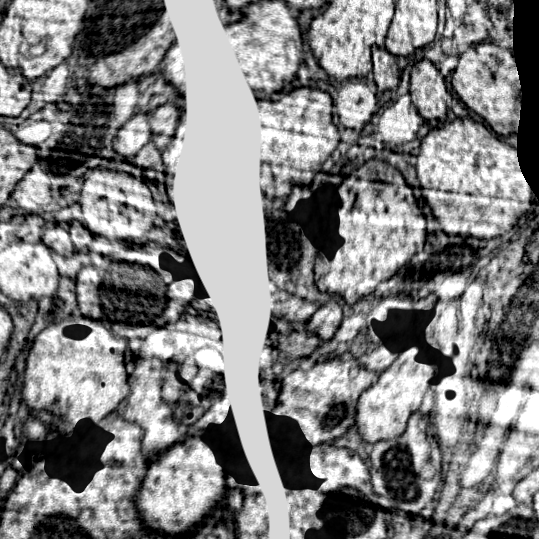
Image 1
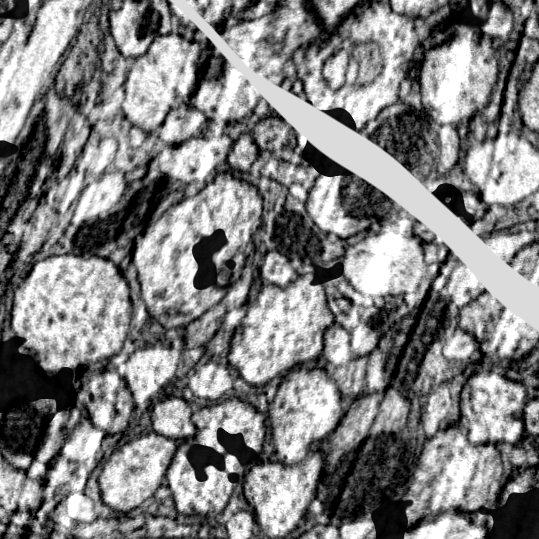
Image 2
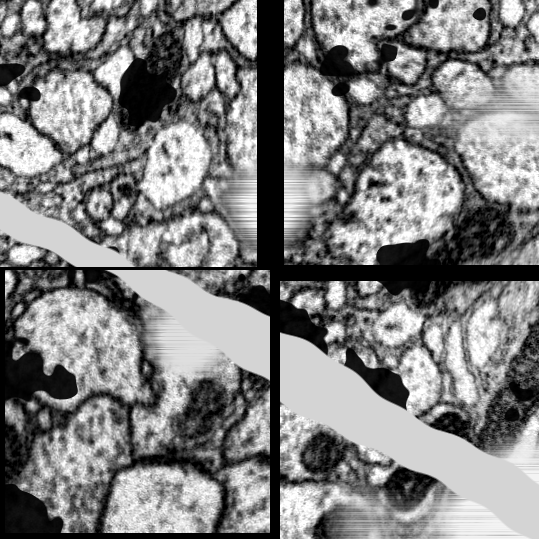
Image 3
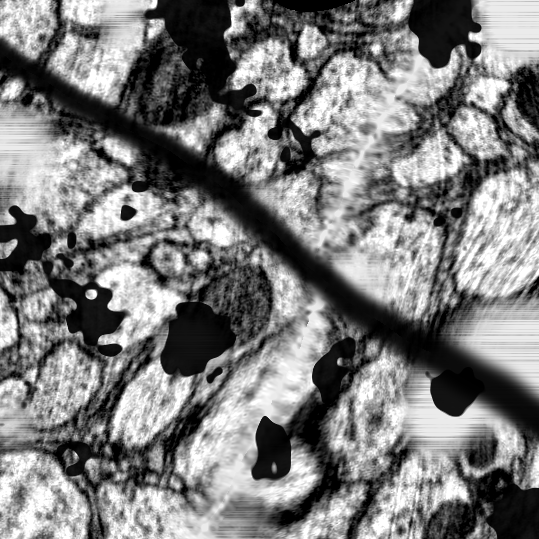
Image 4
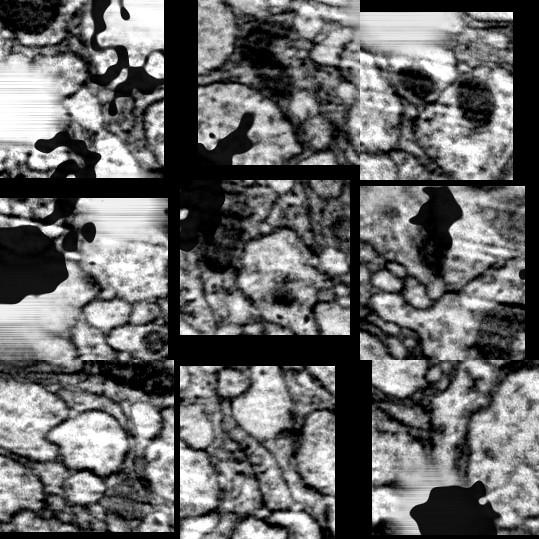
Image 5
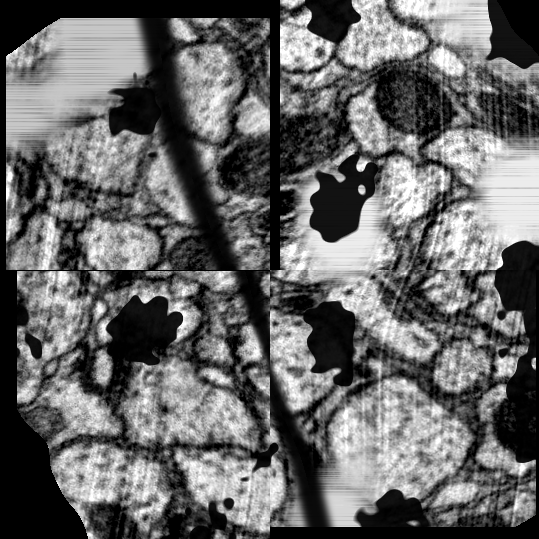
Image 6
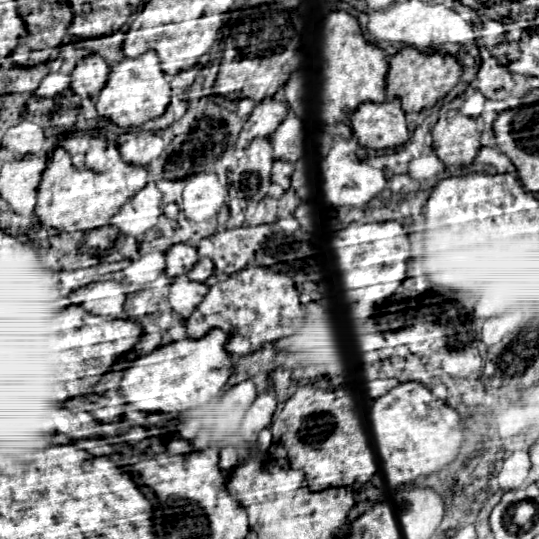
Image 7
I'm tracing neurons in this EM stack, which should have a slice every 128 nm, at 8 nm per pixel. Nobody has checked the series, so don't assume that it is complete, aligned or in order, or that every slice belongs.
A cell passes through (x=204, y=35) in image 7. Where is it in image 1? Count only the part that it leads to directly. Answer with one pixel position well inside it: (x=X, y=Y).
(x=57, y=16)

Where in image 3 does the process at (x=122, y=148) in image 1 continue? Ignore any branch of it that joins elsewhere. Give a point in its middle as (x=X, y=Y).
(x=197, y=82)

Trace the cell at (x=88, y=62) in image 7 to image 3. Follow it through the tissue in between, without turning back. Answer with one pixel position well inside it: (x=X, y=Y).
(x=34, y=19)

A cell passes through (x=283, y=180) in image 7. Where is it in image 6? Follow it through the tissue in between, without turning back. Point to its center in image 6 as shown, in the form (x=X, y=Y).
(x=296, y=227)

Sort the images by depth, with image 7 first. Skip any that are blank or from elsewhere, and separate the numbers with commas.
7, 5, 6, 4, 2, 1, 3

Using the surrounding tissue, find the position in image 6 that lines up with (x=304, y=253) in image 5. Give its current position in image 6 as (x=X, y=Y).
(x=203, y=284)

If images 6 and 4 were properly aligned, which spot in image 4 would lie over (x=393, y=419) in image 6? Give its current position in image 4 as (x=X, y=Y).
(x=503, y=221)

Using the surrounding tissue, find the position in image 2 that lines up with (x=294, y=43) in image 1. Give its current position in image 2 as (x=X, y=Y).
(x=276, y=429)

